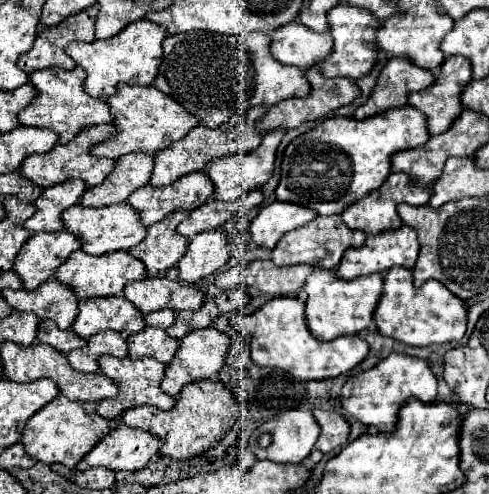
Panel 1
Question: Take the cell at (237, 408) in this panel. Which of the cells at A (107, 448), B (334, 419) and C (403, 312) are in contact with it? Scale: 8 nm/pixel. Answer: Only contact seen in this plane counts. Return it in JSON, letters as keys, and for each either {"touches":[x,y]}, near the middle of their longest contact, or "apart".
{"A":{"touches":[147,432]},"B":"apart","C":"apart"}

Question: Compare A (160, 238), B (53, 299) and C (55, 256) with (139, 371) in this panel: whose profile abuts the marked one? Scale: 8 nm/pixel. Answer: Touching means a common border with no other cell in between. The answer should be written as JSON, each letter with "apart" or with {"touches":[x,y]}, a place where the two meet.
{"A":"apart","B":"apart","C":"apart"}

